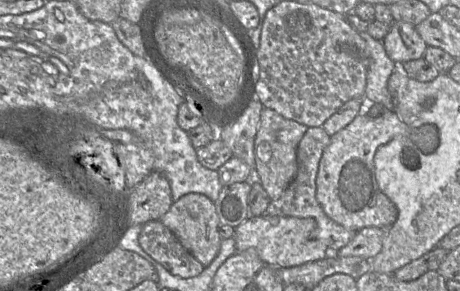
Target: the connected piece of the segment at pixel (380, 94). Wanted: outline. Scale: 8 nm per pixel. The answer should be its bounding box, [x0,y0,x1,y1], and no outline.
[359,31,399,110]

